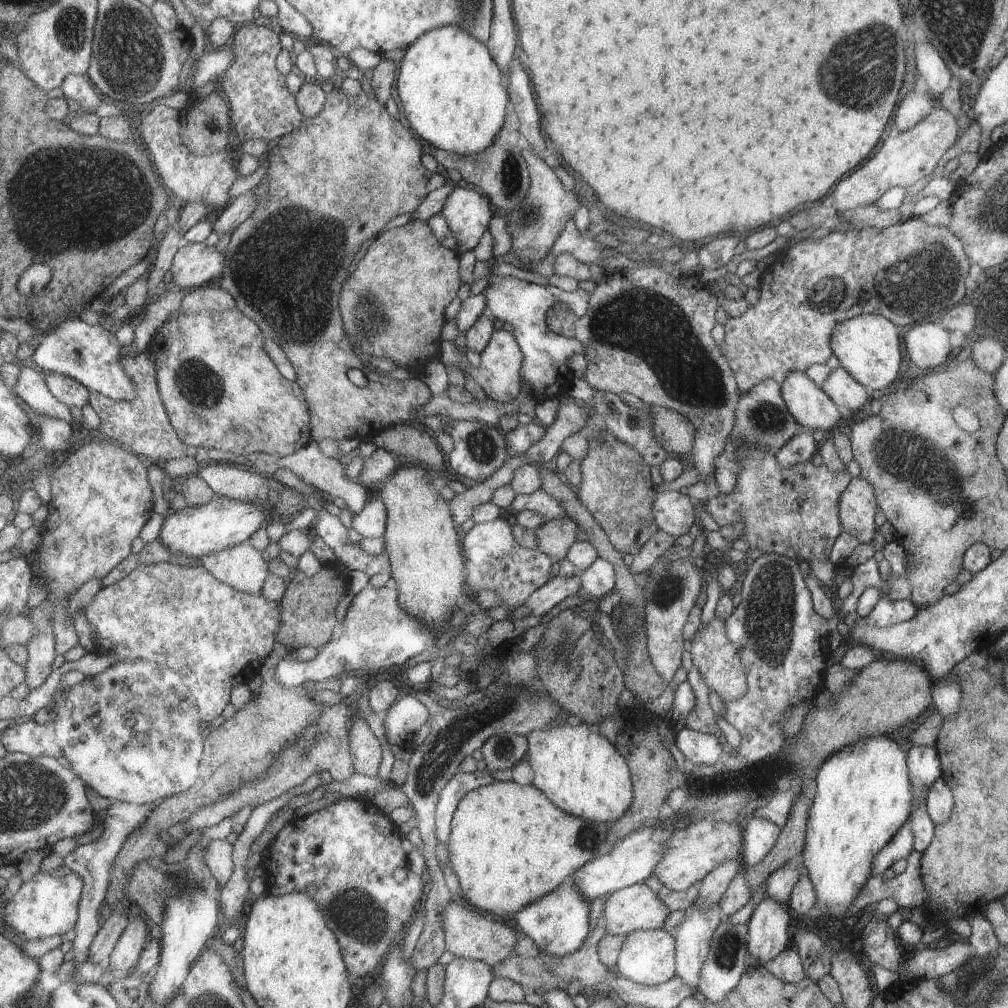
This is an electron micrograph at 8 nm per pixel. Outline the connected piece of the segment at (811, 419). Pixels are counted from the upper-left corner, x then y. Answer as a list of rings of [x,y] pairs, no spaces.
[[[787,372],[787,376],[779,382],[779,392],[791,416],[807,432],[815,432],[817,428],[831,432],[837,424],[839,410],[835,402],[819,386],[815,386],[805,372]]]

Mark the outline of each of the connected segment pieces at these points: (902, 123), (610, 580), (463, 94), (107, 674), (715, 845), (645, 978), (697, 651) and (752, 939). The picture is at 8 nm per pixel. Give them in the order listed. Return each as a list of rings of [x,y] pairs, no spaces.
[[[909,92],[895,110],[895,130],[909,130],[933,112],[933,96],[929,92]]]
[[[597,558],[585,572],[579,572],[581,594],[601,600],[603,596],[613,596],[615,590],[615,568],[611,562]]]
[[[459,26],[435,28],[435,32],[421,36],[417,44],[407,48],[407,54],[399,66],[397,102],[401,118],[421,140],[459,156],[475,156],[491,148],[505,126],[507,114],[511,112],[507,74],[499,68],[491,48]]]
[[[137,660],[133,664],[125,662],[101,672],[95,678],[87,678],[71,690],[63,690],[55,704],[55,710],[59,710],[55,734],[75,774],[99,796],[113,802],[157,806],[161,800],[189,790],[199,778],[199,764],[207,744],[207,728],[201,724],[201,712],[197,706],[199,704],[193,700],[191,690],[183,684],[181,674],[175,670],[161,670],[159,664],[147,660]]]
[[[701,820],[697,824],[689,824],[683,830],[675,830],[669,840],[663,844],[663,854],[659,864],[655,866],[653,876],[663,888],[683,892],[691,886],[701,886],[705,876],[715,870],[723,860],[739,860],[743,848],[743,832],[739,826]]]
[[[645,930],[645,932],[633,932],[631,936],[625,936],[625,946],[621,952],[621,958],[617,962],[615,972],[623,978],[629,978],[643,986],[661,986],[669,980],[677,978],[677,944],[671,932],[665,930]]]
[[[715,618],[703,632],[699,632],[695,642],[691,644],[691,654],[693,654],[693,664],[701,670],[707,686],[715,690],[715,694],[721,700],[737,700],[745,692],[745,676],[741,662],[737,658],[737,650],[731,644],[727,644],[723,624],[725,624],[723,618]]]
[[[763,896],[747,922],[747,954],[751,962],[763,966],[791,942],[791,926],[787,906]]]

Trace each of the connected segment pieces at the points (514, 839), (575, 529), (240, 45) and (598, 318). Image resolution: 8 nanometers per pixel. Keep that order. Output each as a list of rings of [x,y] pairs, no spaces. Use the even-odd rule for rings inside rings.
[[[493,782],[485,788],[469,792],[457,806],[453,820],[453,836],[449,842],[449,866],[457,874],[463,890],[463,902],[487,912],[493,918],[515,918],[521,908],[543,900],[561,884],[573,880],[573,874],[595,860],[603,846],[609,844],[611,824],[575,816],[557,806],[545,792],[533,784],[521,786],[517,782]]]
[[[571,518],[563,520],[551,520],[537,530],[537,550],[541,554],[547,554],[553,562],[563,562],[567,560],[567,554],[571,552],[573,544],[577,542],[579,536],[579,524]]]
[[[255,22],[247,26],[239,26],[239,30],[235,32],[233,46],[239,58],[225,72],[221,88],[225,96],[229,96],[231,100],[231,110],[235,116],[233,118],[235,132],[247,144],[255,138],[261,138],[267,140],[269,146],[273,146],[281,138],[299,130],[305,120],[305,116],[299,110],[299,104],[295,102],[295,94],[287,90],[285,76],[275,66],[275,60],[281,54],[279,32],[273,28],[257,26]]]
[[[631,266],[631,270],[625,270],[625,272],[609,272],[609,274],[603,274],[599,280],[597,280],[597,290],[593,292],[593,300],[591,300],[591,312],[583,318],[571,318],[567,320],[567,328],[565,328],[565,322],[563,326],[559,324],[559,332],[563,334],[571,334],[571,336],[577,336],[585,346],[587,346],[587,372],[581,376],[589,388],[595,392],[595,394],[631,394],[635,398],[639,398],[643,404],[649,404],[657,410],[661,408],[667,408],[667,410],[673,410],[673,412],[679,412],[681,416],[689,418],[697,430],[697,436],[695,436],[695,448],[693,448],[693,464],[697,466],[697,470],[701,472],[703,478],[709,478],[709,476],[715,476],[715,458],[717,454],[723,450],[723,444],[727,440],[727,434],[731,432],[731,424],[733,424],[733,416],[735,416],[735,402],[739,400],[739,388],[737,388],[737,382],[735,382],[735,376],[733,372],[729,372],[729,366],[727,366],[727,360],[723,360],[723,352],[719,350],[719,344],[715,342],[715,314],[717,314],[717,308],[719,308],[719,298],[715,298],[715,292],[711,286],[705,286],[699,276],[689,276],[689,278],[675,278],[671,276],[667,270],[659,268],[659,266],[651,266],[651,268],[637,268],[637,266]]]

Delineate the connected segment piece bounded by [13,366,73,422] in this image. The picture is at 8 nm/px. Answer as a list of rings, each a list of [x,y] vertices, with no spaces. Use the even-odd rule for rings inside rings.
[[[23,366],[13,392],[25,400],[31,412],[41,412],[53,418],[61,418],[65,422],[73,422],[71,410],[51,394],[47,386],[47,372],[39,372],[35,368]]]

